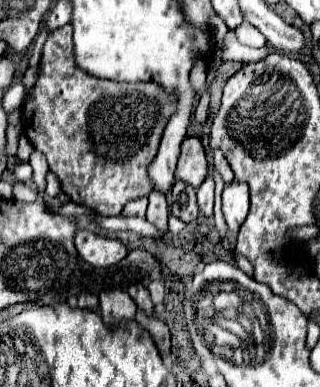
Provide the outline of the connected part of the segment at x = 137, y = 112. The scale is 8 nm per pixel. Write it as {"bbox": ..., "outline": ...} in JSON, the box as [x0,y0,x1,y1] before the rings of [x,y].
{"bbox":[22,24,174,216],"outline":[[[66,24],[44,42],[34,94],[22,104],[22,130],[32,146],[46,156],[50,172],[58,176],[64,194],[74,204],[86,206],[100,216],[118,216],[128,200],[152,192],[154,186],[148,176],[148,166],[158,154],[162,128],[170,112],[174,112],[174,100],[156,84],[118,84],[112,80],[98,80],[74,68],[70,24]]]}

